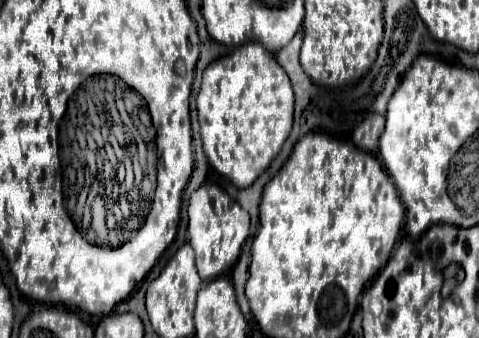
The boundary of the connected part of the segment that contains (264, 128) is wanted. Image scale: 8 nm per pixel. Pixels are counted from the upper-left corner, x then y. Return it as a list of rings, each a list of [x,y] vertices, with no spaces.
[[[243,44],[233,54],[217,58],[205,68],[201,90],[197,96],[197,110],[199,110],[201,140],[209,164],[219,174],[229,178],[237,188],[247,188],[261,172],[267,170],[267,166],[279,154],[283,142],[291,132],[293,126],[291,80],[289,76],[285,76],[285,70],[281,68],[281,64],[277,64],[275,56],[271,52],[265,52],[261,44]]]

